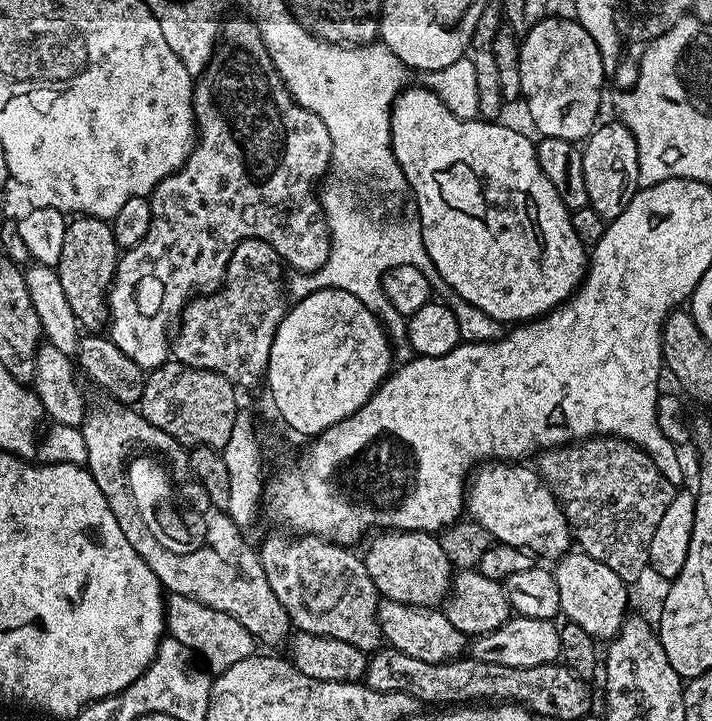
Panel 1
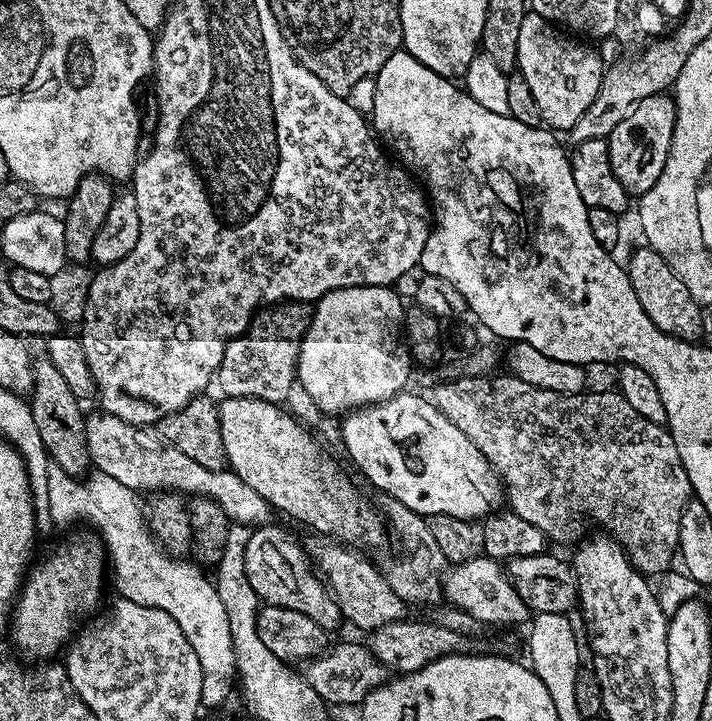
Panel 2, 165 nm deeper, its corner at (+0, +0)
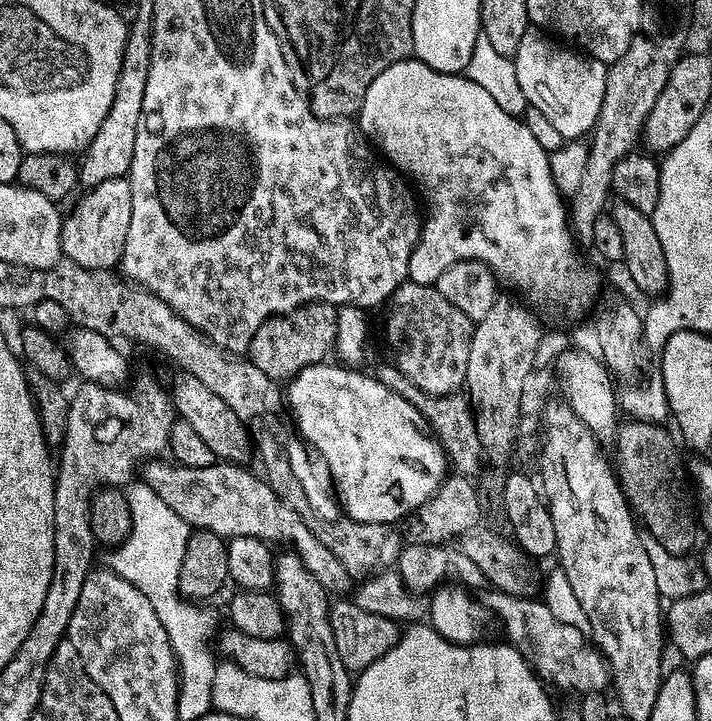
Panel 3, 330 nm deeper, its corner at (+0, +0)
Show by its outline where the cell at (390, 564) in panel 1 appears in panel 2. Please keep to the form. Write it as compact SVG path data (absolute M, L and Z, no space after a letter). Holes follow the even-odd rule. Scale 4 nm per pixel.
M240 396L240 397L225 397L221 399L218 404L219 410L219 426L222 431L222 444L226 450L226 458L228 459L227 467L238 478L242 478L242 482L246 482L246 486L250 486L250 490L254 490L254 494L258 494L268 503L273 509L276 508L280 512L285 512L292 520L297 520L300 524L305 524L308 528L313 528L316 534L324 538L331 538L345 546L355 546L360 550L368 550L364 548L380 548L384 544L384 532L386 536L386 524L382 519L381 513L376 512L370 505L364 501L364 496L358 489L352 485L352 480L331 460L328 456L323 456L320 453L318 445L312 441L311 436L284 410L281 405L266 402L264 399L258 399L253 396Z

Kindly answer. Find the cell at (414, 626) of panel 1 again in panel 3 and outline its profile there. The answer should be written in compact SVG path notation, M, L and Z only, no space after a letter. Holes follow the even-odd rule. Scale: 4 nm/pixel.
M152 458L140 470L143 483L148 484L178 514L178 518L185 520L189 526L196 530L213 532L225 538L234 536L253 536L273 545L290 546L302 558L306 570L322 582L329 593L344 594L350 581L350 573L344 564L306 530L306 522L274 494L267 480L247 472L247 467L227 462L217 462L205 468L181 468L175 462L164 458ZM168 463L168 464L167 464ZM273 540L273 541L272 541ZM276 543L276 544L275 544ZM340 592L340 593L336 593Z

